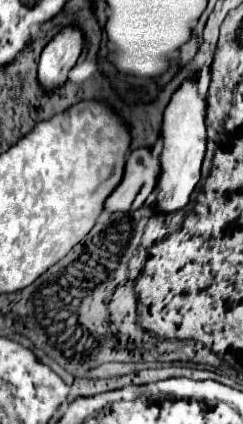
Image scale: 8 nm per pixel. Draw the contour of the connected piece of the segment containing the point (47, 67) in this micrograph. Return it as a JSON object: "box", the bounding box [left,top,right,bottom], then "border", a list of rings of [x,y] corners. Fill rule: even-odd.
{"box":[38,26,84,90],"border":[[[66,26],[46,44],[38,64],[38,78],[44,90],[60,88],[70,68],[76,64],[84,46],[84,32],[78,26]]]}

